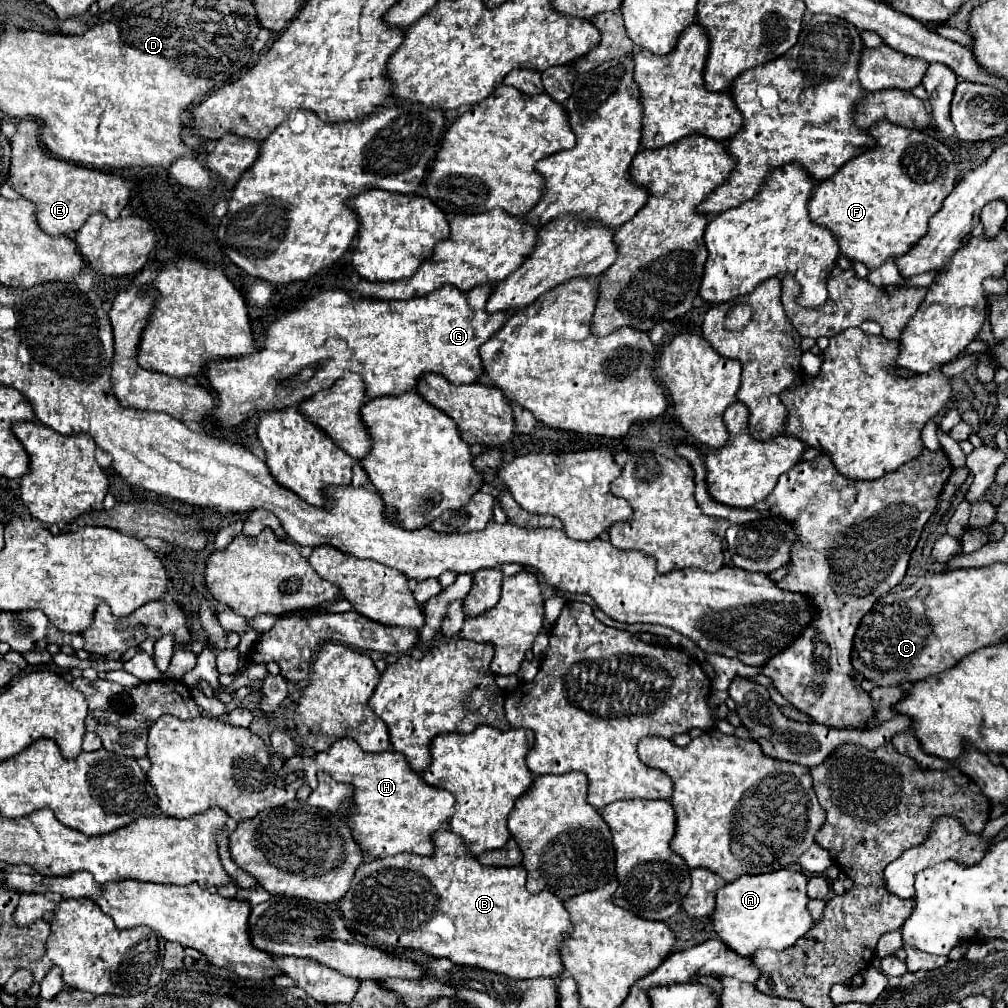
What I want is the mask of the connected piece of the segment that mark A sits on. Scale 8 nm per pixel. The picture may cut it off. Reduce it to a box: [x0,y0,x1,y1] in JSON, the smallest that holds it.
[713,870,813,956]

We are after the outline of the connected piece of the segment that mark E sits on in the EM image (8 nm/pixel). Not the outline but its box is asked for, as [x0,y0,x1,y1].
[9,120,131,236]

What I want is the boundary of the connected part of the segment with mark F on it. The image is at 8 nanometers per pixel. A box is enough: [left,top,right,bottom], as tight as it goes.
[809,120,957,270]

